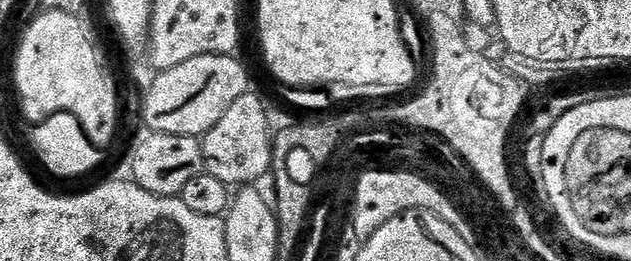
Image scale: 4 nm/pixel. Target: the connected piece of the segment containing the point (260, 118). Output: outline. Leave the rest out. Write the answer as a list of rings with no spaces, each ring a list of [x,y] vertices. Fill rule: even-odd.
[[[248,93],[237,97],[229,109],[225,109],[225,117],[213,125],[206,135],[202,136],[203,145],[203,165],[206,174],[217,177],[217,181],[225,181],[228,185],[255,185],[258,179],[267,179],[271,170],[273,128],[267,120],[267,107],[258,99],[254,93]]]

